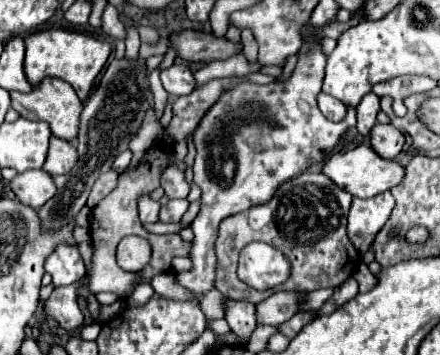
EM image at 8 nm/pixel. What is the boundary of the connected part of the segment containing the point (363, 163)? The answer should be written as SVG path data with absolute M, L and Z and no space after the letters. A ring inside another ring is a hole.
M358 145L352 151L332 155L326 161L322 173L328 175L344 191L352 193L354 197L362 197L362 199L380 195L382 191L390 191L392 187L396 187L398 183L402 183L402 179L406 177L406 171L404 171L402 163L390 161L390 159L382 159L370 145Z

